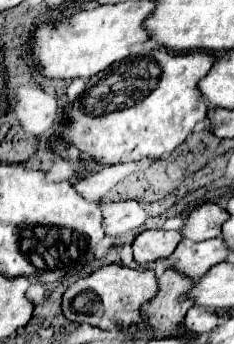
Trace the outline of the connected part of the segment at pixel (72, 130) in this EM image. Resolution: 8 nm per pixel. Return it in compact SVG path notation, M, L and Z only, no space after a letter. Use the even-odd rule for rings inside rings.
M156 48L148 54L128 56L122 62L114 62L90 78L82 94L86 106L80 106L80 98L74 102L72 122L62 130L62 138L76 144L82 152L88 152L100 164L170 154L190 136L194 124L208 114L208 104L198 90L198 82L210 72L214 62L216 60L206 52L194 50L176 54L166 48ZM120 104L132 106L120 108ZM104 108L118 110L104 114Z

